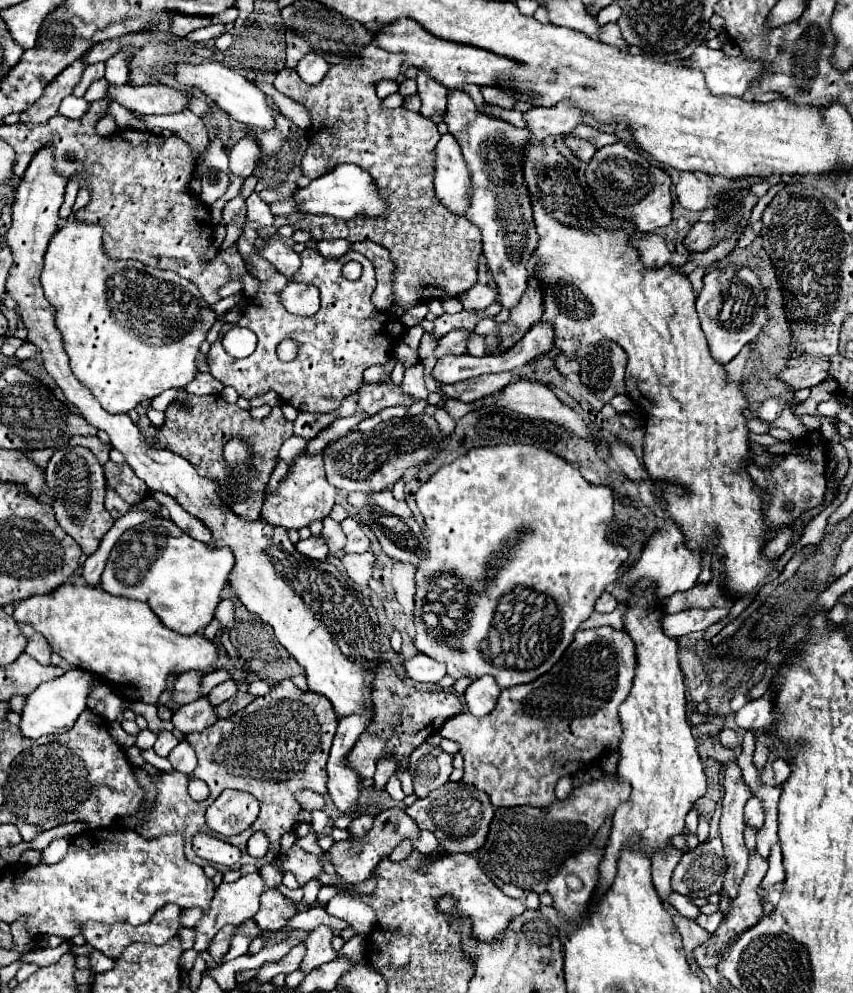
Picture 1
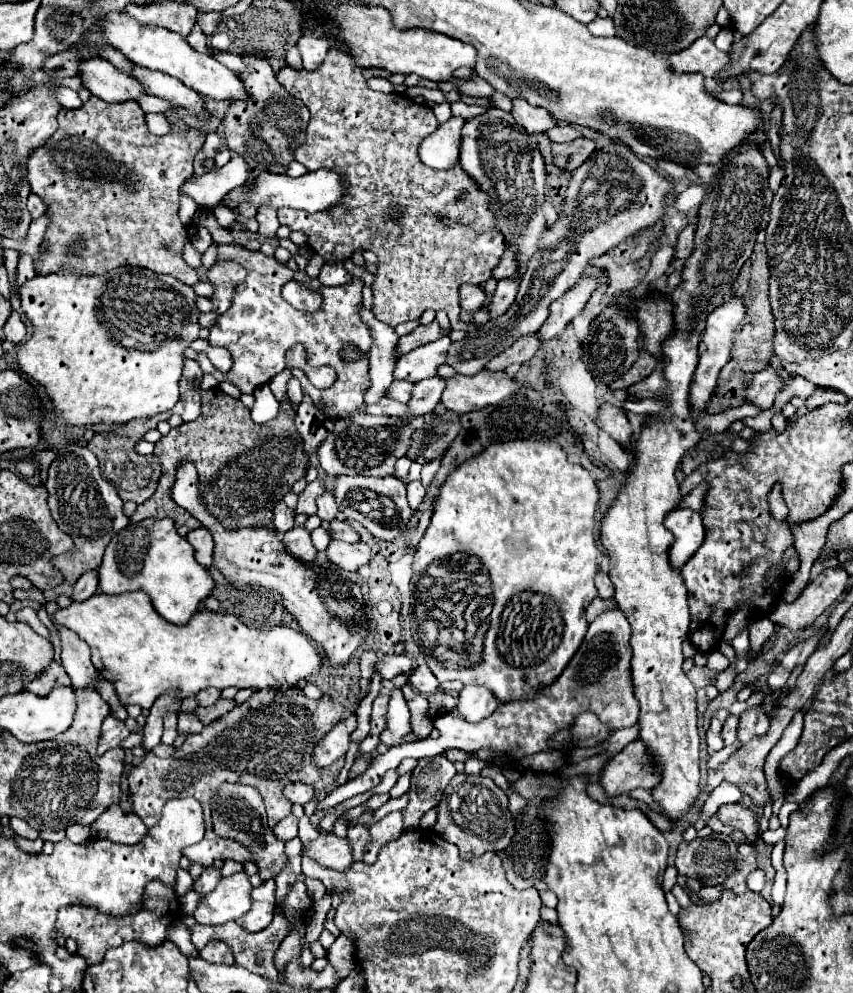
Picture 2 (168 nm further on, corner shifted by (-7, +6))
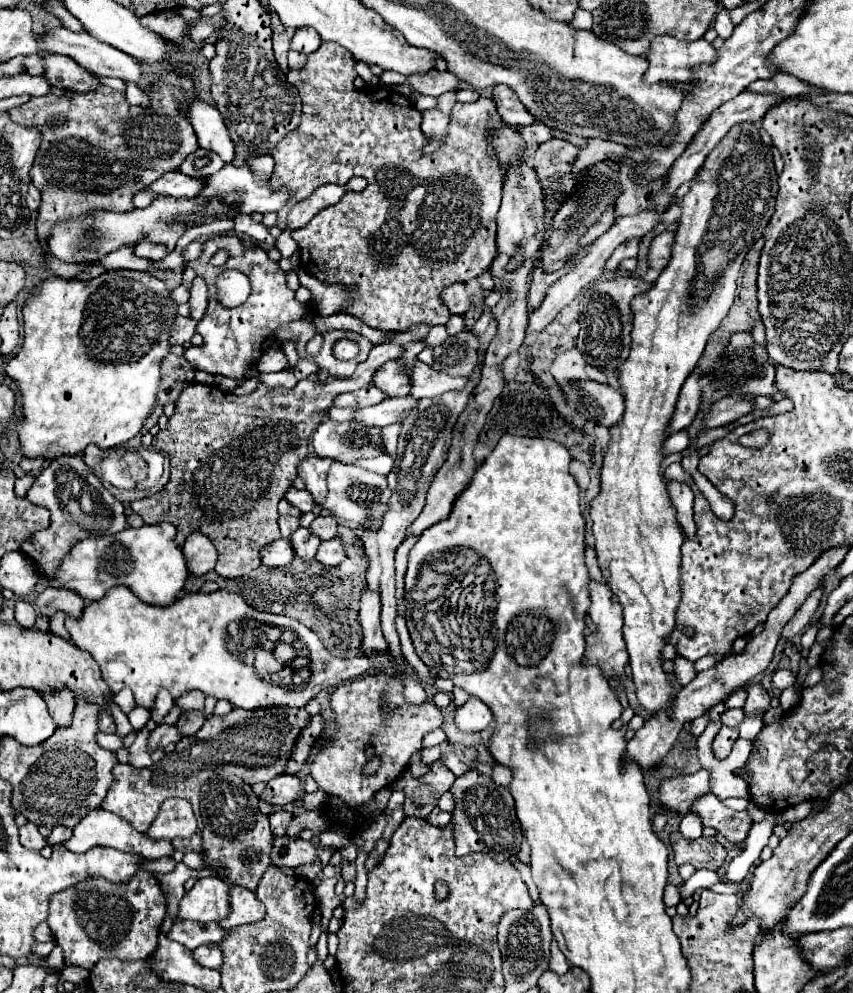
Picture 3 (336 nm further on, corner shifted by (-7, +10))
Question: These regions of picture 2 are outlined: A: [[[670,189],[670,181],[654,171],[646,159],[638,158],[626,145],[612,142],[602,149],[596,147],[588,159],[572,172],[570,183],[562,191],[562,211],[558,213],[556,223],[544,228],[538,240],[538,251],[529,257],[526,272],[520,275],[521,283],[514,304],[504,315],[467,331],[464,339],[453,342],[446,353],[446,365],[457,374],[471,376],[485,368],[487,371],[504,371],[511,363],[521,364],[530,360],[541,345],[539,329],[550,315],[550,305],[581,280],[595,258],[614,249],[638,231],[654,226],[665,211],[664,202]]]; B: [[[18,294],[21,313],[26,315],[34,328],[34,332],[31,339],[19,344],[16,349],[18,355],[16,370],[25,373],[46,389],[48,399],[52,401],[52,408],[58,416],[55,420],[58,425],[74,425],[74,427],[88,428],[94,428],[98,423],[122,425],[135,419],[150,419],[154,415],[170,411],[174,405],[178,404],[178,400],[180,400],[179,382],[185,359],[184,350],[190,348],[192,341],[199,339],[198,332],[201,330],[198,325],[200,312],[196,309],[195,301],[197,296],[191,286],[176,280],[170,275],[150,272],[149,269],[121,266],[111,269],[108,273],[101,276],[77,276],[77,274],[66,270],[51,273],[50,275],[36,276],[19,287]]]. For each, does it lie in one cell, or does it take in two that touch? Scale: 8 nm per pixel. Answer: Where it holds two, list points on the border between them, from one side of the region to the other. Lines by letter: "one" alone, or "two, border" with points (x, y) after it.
A: two, border (538, 332), (523, 334), (494, 356), (485, 367)
B: one

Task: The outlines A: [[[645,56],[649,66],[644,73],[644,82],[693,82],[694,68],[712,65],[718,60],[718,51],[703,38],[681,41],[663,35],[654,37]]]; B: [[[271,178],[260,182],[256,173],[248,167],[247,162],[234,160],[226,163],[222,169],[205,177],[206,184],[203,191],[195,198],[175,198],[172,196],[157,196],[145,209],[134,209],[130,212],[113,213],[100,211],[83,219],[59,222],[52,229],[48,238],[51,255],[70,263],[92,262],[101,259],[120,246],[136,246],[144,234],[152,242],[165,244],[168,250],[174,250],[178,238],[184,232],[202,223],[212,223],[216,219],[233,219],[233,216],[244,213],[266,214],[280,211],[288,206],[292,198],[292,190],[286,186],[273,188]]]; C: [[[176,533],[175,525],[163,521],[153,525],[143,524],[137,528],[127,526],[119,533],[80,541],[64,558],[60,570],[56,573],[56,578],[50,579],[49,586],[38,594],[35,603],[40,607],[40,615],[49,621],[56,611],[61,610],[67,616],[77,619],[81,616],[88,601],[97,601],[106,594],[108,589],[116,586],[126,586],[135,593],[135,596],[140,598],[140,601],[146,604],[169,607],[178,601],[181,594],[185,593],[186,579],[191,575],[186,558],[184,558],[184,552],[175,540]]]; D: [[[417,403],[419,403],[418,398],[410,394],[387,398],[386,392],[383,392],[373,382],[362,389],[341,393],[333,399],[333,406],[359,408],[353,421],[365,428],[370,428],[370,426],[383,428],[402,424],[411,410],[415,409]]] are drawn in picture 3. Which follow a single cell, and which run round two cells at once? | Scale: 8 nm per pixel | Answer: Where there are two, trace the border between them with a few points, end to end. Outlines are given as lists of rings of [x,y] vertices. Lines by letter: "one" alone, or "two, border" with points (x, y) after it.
A: one
B: one
C: two, border (49, 586), (70, 588), (87, 601)
D: two, border (386, 398), (375, 404), (359, 408)

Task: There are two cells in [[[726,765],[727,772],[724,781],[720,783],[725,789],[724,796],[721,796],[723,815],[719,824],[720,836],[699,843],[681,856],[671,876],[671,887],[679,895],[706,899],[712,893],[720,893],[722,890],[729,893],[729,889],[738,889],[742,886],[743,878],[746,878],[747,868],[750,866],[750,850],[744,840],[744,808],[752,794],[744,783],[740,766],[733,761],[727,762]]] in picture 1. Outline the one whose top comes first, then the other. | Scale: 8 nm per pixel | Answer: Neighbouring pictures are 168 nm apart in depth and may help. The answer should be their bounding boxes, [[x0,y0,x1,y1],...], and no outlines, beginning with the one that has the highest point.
[[718,761,752,893],[671,836,727,899]]

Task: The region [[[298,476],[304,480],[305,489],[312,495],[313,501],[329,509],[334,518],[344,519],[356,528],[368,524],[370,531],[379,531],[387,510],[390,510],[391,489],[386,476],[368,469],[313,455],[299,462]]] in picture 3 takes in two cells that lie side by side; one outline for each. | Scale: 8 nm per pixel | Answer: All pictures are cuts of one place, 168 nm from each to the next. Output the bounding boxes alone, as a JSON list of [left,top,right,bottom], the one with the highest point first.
[[298,455,332,506],[321,462,390,531]]

